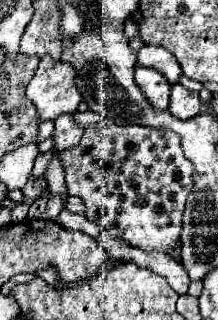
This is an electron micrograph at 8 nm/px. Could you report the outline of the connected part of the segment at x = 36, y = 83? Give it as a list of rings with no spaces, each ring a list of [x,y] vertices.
[[[41,57],[33,79],[27,85],[27,99],[37,107],[37,119],[53,121],[59,115],[75,113],[81,95],[75,87],[75,71],[69,63]]]

